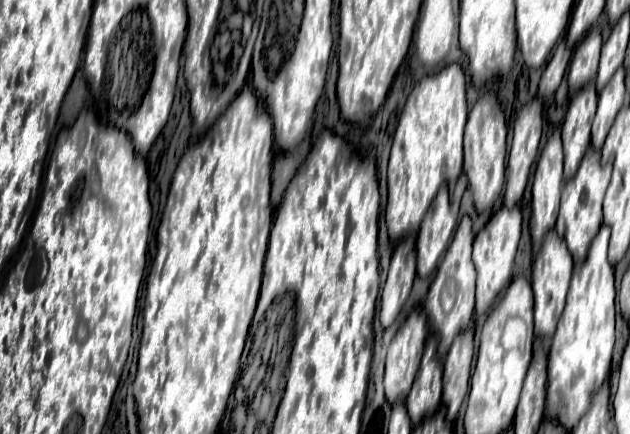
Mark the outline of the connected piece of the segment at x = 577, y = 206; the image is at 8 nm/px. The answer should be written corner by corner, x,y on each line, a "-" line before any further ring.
589,149
587,155
583,157
581,167
575,173
575,177
563,187
561,211
559,211
559,219
557,219
557,235
567,243
575,263
585,261
589,245
593,243
593,237
597,237
597,229
601,229
601,223
603,223
601,205
603,205
605,189
609,185
609,177
611,177
611,169
603,169
599,155
593,149

